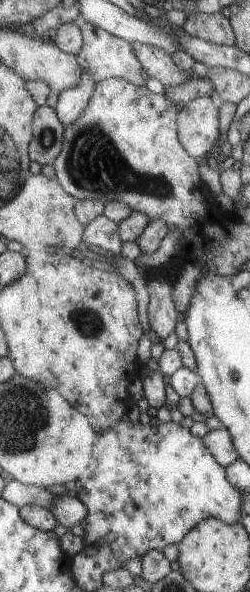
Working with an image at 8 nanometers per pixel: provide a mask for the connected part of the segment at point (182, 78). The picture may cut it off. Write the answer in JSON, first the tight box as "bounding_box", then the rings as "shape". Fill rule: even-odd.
{"bounding_box":[131,42,196,87],"shape":[[[133,42],[131,46],[133,46],[133,50],[135,50],[135,54],[147,71],[148,76],[157,78],[165,87],[179,86],[179,84],[187,82],[189,78],[196,76],[193,71],[179,70],[174,58],[171,58],[171,55],[161,48],[137,42]]]}

